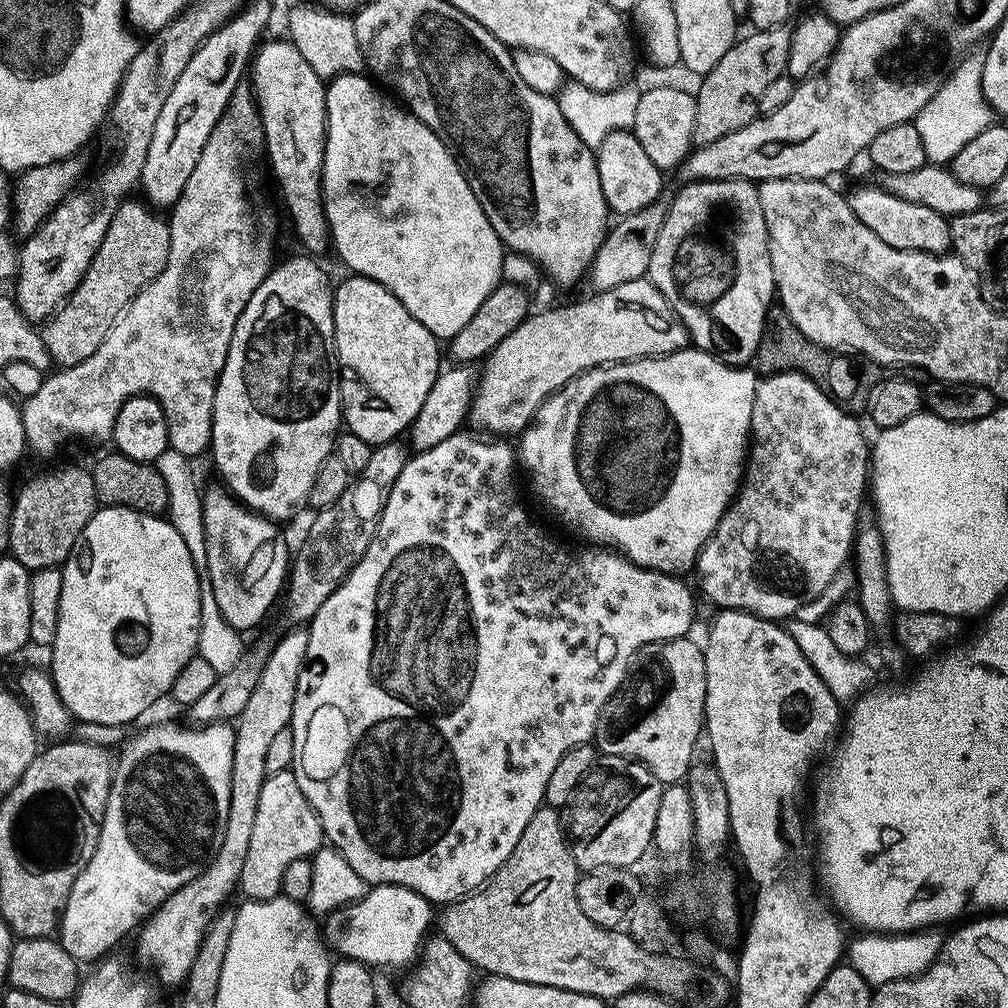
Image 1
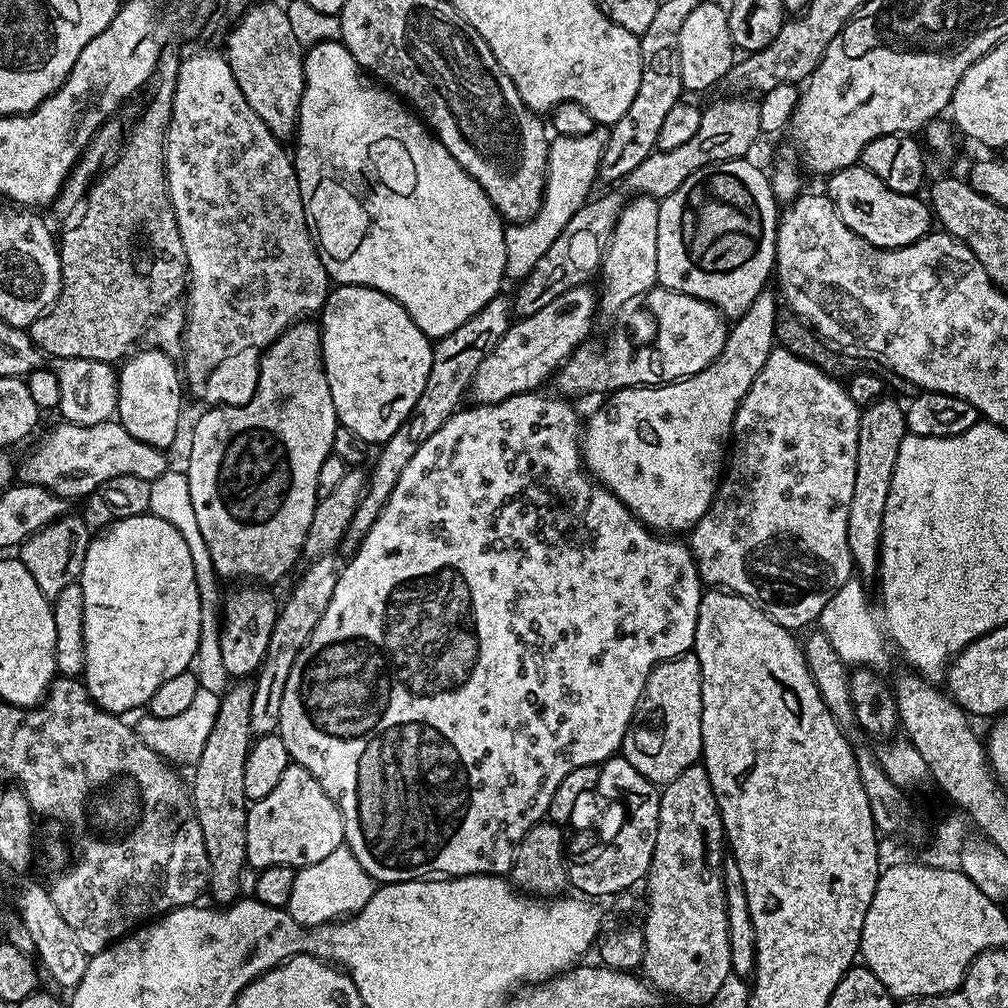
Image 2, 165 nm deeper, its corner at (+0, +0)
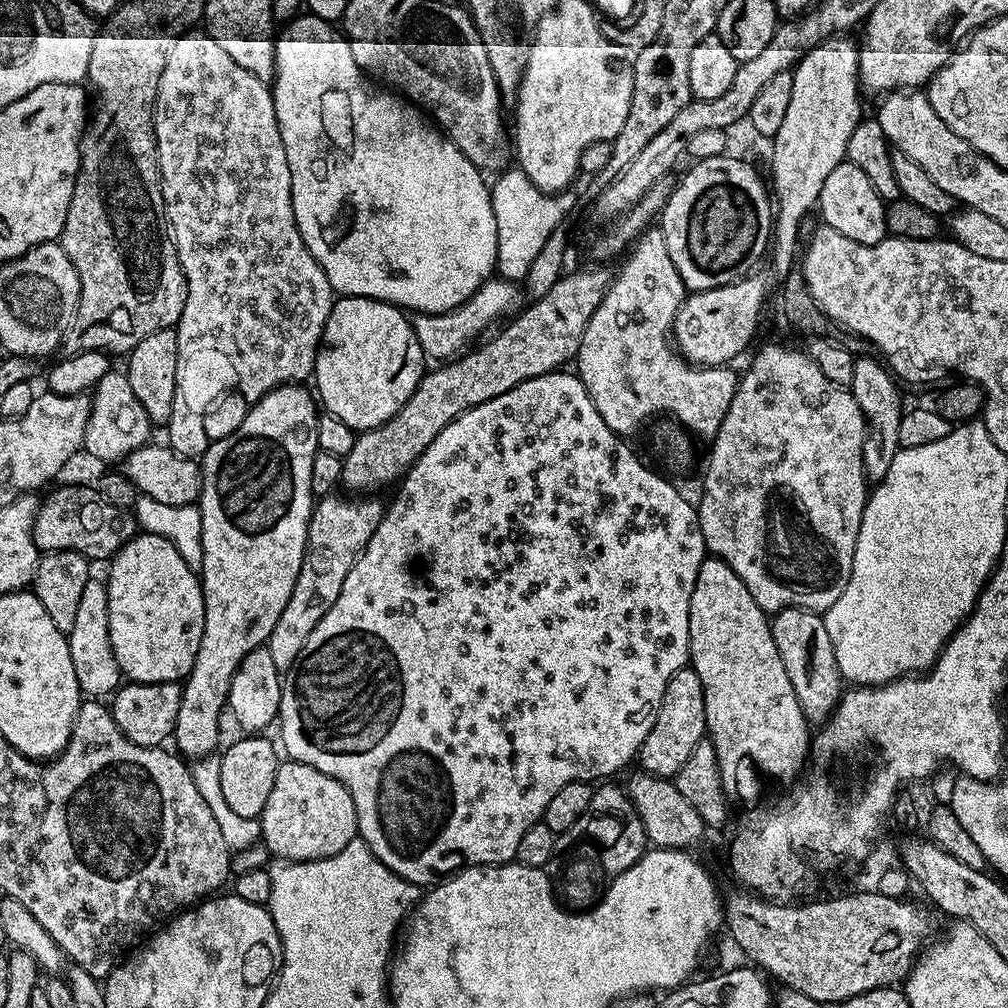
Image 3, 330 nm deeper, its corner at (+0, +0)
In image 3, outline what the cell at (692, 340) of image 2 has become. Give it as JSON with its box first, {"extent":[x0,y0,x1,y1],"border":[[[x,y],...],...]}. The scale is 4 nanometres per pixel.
{"extent":[672,274,764,368],"border":[[[749,274],[733,284],[685,295],[672,323],[672,336],[675,347],[688,363],[705,368],[728,366],[735,356],[747,350],[748,343],[756,336],[760,311],[764,308],[764,280],[756,275]]]}

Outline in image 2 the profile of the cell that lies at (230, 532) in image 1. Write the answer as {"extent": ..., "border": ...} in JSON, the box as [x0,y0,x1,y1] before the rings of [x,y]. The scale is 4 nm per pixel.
{"extent":[222,587,278,678],"border":[[[248,587],[252,588],[236,588],[222,600],[222,662],[226,662],[226,670],[232,678],[248,678],[259,672],[260,663],[266,654],[266,646],[270,646],[270,634],[274,630],[278,611],[278,600],[264,589],[267,587]]]}

